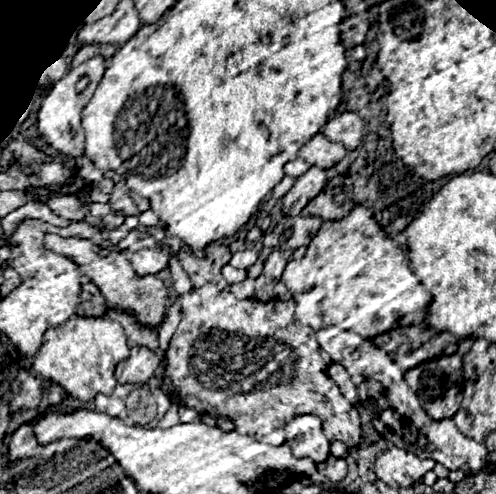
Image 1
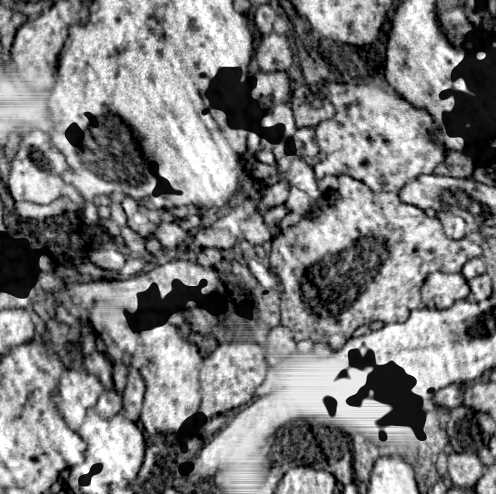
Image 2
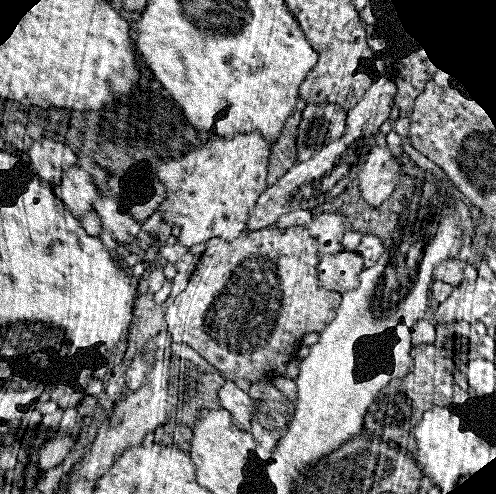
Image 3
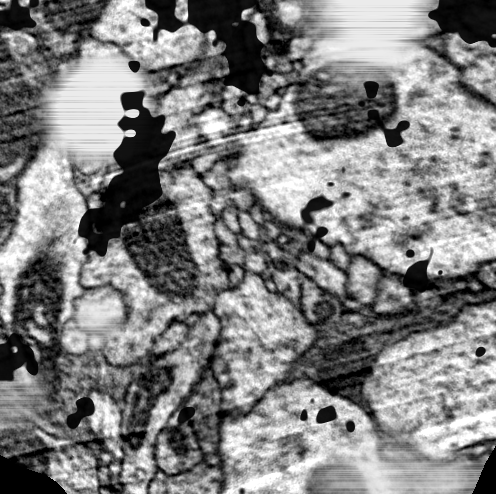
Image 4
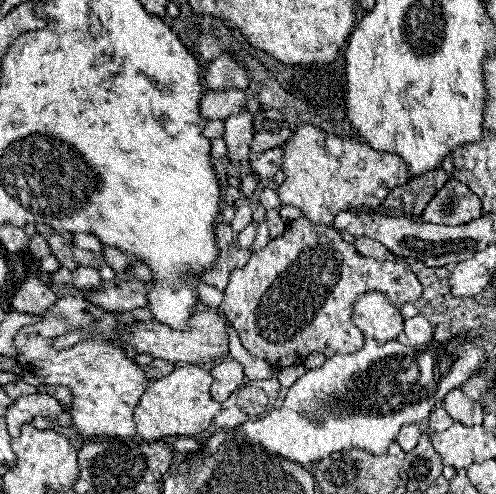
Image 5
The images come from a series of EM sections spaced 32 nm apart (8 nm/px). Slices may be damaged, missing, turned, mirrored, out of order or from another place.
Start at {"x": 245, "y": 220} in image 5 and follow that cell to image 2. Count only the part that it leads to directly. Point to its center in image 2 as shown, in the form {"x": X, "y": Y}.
{"x": 276, "y": 194}

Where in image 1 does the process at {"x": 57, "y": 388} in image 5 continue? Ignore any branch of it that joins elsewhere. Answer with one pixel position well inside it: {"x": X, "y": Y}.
{"x": 12, "y": 279}

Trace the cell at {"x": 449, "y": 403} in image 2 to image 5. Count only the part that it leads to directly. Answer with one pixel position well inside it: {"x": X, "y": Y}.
{"x": 408, "y": 438}

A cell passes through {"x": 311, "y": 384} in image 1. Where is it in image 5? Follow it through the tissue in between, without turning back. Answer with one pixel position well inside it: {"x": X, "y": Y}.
{"x": 296, "y": 294}

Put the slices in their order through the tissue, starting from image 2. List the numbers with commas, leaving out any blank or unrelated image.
2, 3, 1, 4, 5

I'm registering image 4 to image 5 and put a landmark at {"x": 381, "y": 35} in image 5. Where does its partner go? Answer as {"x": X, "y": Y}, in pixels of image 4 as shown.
{"x": 355, "y": 446}

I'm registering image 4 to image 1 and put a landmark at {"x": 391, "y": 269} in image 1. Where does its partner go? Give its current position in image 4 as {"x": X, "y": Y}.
{"x": 270, "y": 372}

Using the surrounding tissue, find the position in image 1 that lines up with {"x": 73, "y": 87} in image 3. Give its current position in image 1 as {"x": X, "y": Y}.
{"x": 411, "y": 137}

